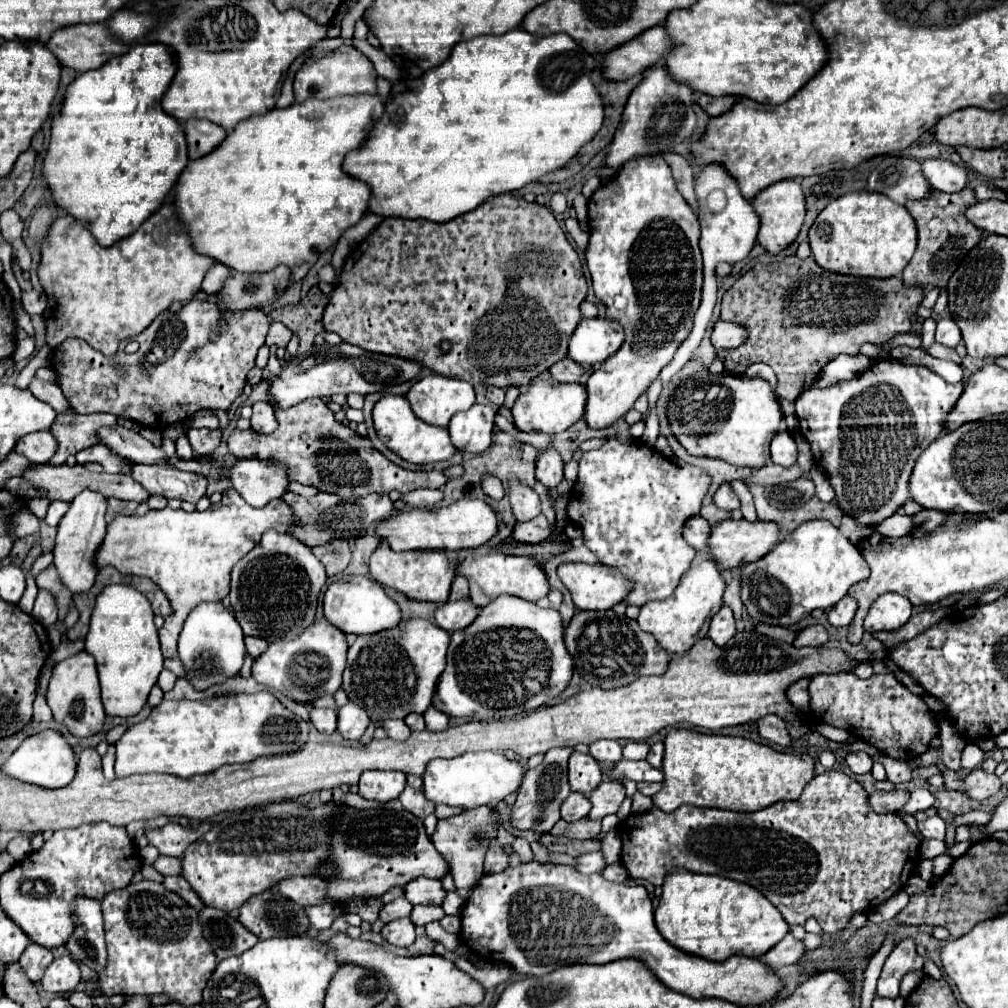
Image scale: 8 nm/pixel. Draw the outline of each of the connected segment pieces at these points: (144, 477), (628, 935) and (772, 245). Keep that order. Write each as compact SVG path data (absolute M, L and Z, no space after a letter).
M133 465L133 479L151 495L197 503L205 497L207 479L197 473L177 471L171 465Z
M531 861L531 863L521 863L517 867L507 867L503 869L501 873L489 873L489 875L483 875L477 883L477 887L473 889L471 897L467 899L467 903L463 905L463 911L461 911L461 941L471 949L471 953L475 957L481 957L481 959L487 959L489 963L505 963L505 965L511 965L517 973L523 973L523 975L547 975L559 967L565 965L565 959L567 959L567 965L605 965L605 963L611 963L611 961L619 961L619 959L637 959L641 961L663 985L667 985L669 989L677 991L677 993L683 993L683 995L689 995L689 997L717 997L717 999L725 999L729 1003L735 1003L735 1005L761 1005L765 1001L769 1001L779 989L781 989L781 981L775 977L775 973L765 967L763 963L759 963L757 959L749 959L749 957L729 957L725 961L709 961L709 959L703 959L703 957L697 957L697 955L691 955L691 953L685 953L677 947L673 947L671 943L667 943L661 933L657 931L655 927L655 921L653 921L653 905L651 905L651 899L645 891L645 887L629 887L629 885L619 885L619 883L611 883L607 881L601 873L593 873L593 875L583 875L579 873L577 869L569 867L569 865L549 865L549 863L537 863L537 861Z
M781 179L769 187L765 187L759 195L753 197L753 207L759 213L761 229L757 235L757 241L769 251L769 253L781 253L787 245L791 245L803 225L805 219L805 195L799 179Z

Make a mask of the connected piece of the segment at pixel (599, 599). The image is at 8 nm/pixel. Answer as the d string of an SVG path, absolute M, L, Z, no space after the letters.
M563 563L559 565L557 575L569 589L577 609L611 609L613 605L623 603L629 589L633 589L617 567L605 567L601 563Z

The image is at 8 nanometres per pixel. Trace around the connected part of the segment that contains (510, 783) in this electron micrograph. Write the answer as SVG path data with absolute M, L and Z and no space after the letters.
M465 753L453 759L433 759L429 761L423 775L423 793L433 803L445 803L461 809L475 809L481 805L497 805L511 791L517 791L523 779L525 767L517 761L509 761L501 753Z

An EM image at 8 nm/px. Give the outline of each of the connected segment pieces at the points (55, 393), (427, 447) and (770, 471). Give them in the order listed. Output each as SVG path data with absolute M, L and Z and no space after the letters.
M33 377L33 381L29 383L29 391L37 399L49 403L57 413L63 413L65 409L69 409L69 403L67 403L65 395L61 393L61 387L57 387L57 383L47 383L47 381L41 381L41 379Z
M385 395L381 397L375 407L373 407L373 423L379 439L389 447L393 453L397 453L401 459L417 465L425 463L437 463L437 461L447 461L451 459L457 449L451 443L449 431L443 427L433 427L427 423L421 423L417 415L411 411L409 401L405 395Z
M773 463L757 469L753 475L745 477L743 483L745 485L779 485L779 483L787 483L787 481L793 481L793 479L799 479L803 477L803 473L799 471L799 467L791 467L791 469L785 469L785 467L777 467Z

